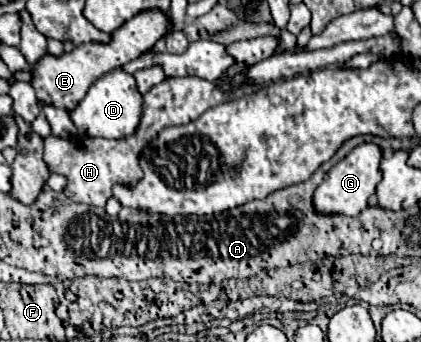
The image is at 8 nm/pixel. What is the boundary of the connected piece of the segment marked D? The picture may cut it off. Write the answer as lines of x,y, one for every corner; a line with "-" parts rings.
114,69
102,75
86,93
86,97
78,103
78,107
70,113
74,125
78,127
78,135
88,137
104,137
104,139
122,139
130,137
134,129
138,129
138,121
142,117
142,95
138,93
136,81
132,75
122,69

